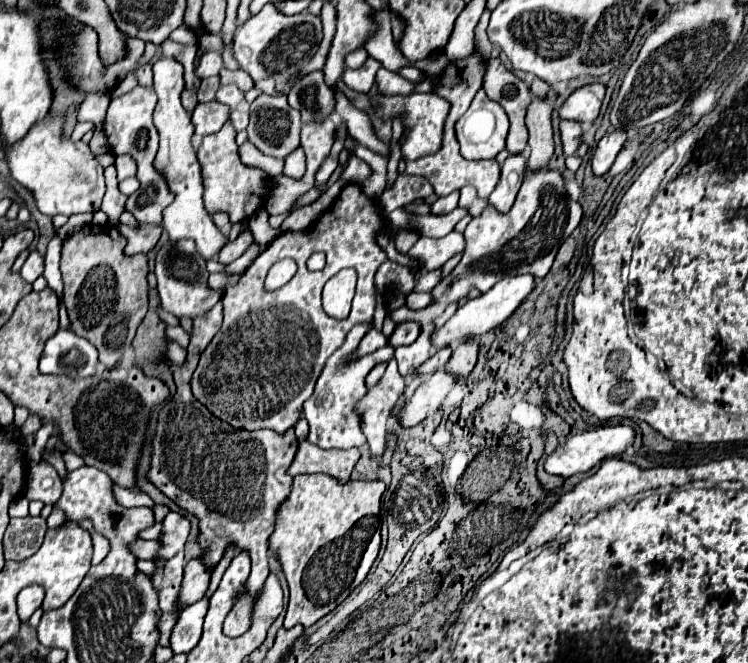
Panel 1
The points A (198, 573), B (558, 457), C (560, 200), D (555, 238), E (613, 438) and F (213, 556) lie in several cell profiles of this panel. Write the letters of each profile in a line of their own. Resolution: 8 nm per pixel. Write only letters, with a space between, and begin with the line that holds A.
A
B E
C D
F

